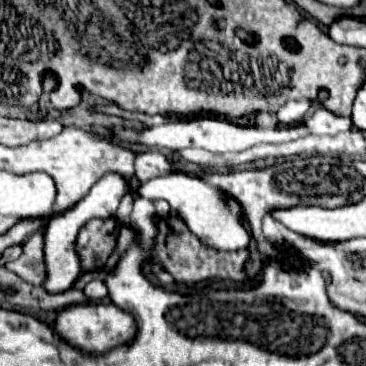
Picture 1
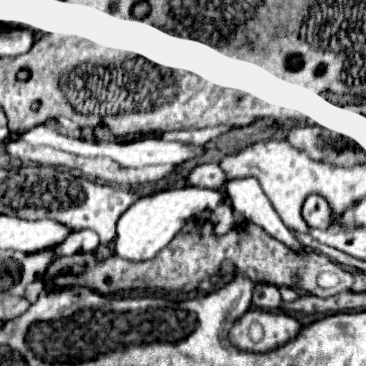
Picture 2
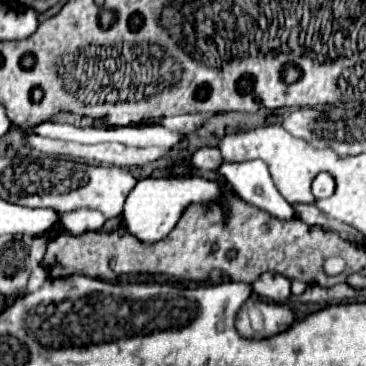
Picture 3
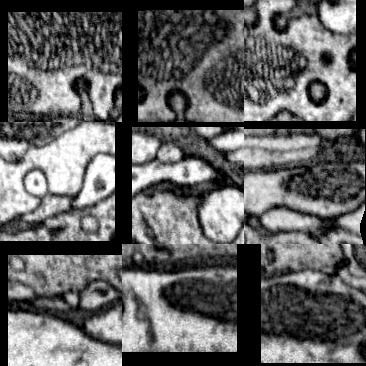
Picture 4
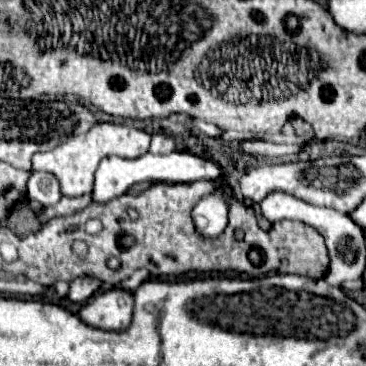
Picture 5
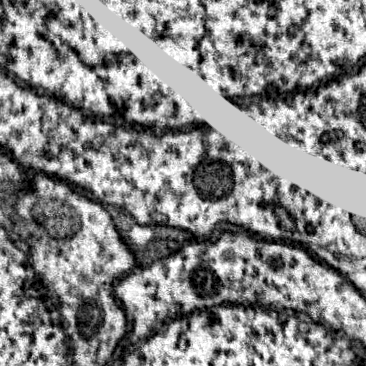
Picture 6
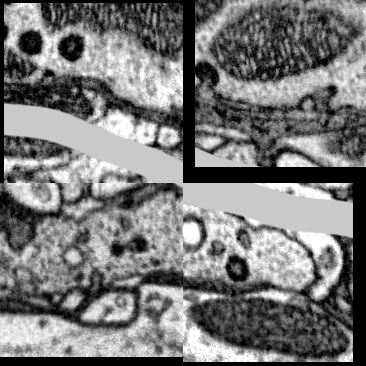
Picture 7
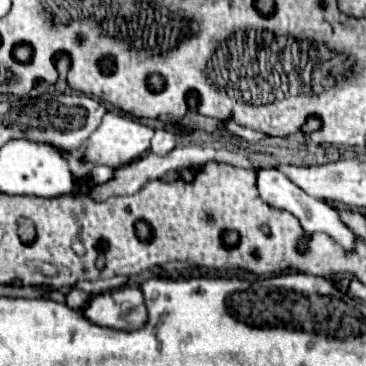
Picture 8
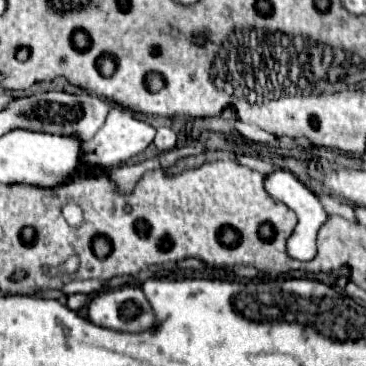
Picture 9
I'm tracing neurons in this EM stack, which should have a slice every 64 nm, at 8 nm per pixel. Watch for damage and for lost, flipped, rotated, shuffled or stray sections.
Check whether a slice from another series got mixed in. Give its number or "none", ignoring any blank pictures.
6

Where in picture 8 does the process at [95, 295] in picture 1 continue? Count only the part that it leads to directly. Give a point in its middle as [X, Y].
[76, 299]

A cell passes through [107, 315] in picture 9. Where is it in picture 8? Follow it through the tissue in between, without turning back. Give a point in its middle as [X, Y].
[123, 308]

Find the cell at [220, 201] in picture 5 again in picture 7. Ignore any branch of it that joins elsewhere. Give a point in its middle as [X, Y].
[191, 235]

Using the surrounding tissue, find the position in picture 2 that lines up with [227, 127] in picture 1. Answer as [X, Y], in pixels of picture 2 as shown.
[132, 143]

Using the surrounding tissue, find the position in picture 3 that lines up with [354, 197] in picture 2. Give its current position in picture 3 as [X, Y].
[364, 172]

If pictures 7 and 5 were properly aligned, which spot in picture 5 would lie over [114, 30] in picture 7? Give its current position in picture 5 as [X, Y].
[104, 52]

